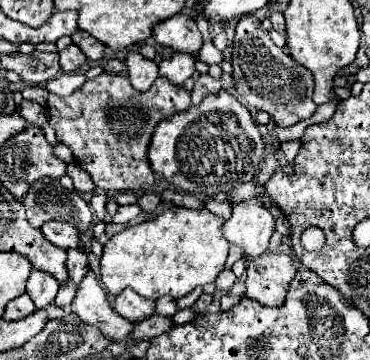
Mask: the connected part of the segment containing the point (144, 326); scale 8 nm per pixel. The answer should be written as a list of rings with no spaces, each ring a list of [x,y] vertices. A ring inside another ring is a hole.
[[[151,316],[147,320],[141,320],[141,322],[135,322],[133,324],[133,340],[151,340],[163,332],[167,332],[171,328],[171,318],[165,318],[165,316]]]

